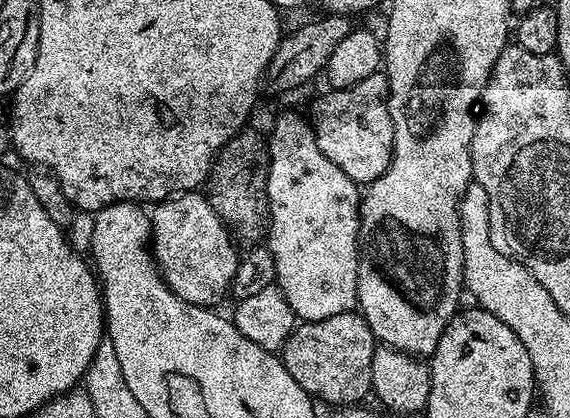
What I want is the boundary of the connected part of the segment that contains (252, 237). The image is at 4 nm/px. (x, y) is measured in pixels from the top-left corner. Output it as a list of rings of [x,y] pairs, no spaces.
[[[241,129],[216,154],[216,162],[212,164],[206,180],[206,194],[209,205],[214,209],[214,213],[218,213],[229,232],[237,240],[245,239],[248,245],[256,245],[266,235],[268,141],[263,134],[260,136],[258,132],[248,130]]]

